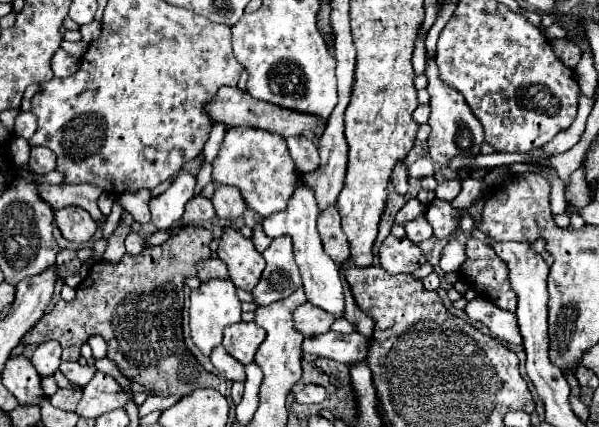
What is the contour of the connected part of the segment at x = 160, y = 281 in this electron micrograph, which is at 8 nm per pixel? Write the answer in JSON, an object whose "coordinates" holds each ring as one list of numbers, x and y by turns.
{"coordinates":[[182,227,176,235,172,235,166,243,156,247,144,247,138,255,126,253,118,263,96,261,90,267,86,279,76,287,74,301,58,301,50,311,42,315,42,319,26,333,22,339,24,345,40,345,44,341,56,339,62,345,62,361,78,361,80,347,92,335,102,335,108,343,108,359,120,367,120,371,134,383,154,389,158,395,178,395,186,397,196,389,214,387,218,391,226,391,224,377,208,373,196,357,186,349,182,335,182,307,184,307,184,281,196,275,196,263,204,257,210,257,210,241,212,231,204,227]]}

